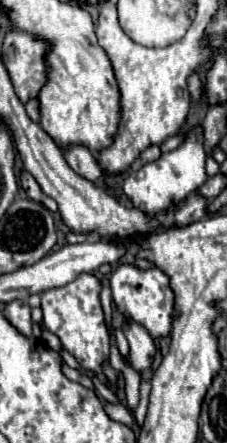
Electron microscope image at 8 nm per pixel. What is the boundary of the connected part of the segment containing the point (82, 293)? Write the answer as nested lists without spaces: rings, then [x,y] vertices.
[[[80,274],[66,286],[52,288],[40,294],[44,326],[56,334],[66,352],[70,352],[84,370],[92,374],[102,374],[104,362],[110,358],[110,336],[104,324],[104,314],[100,306],[100,280],[94,274]]]

